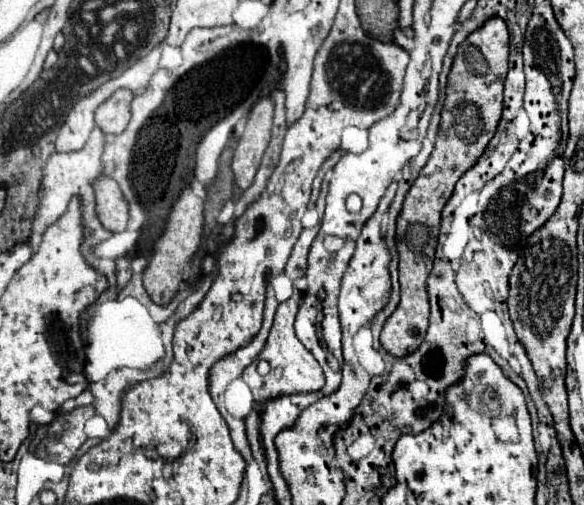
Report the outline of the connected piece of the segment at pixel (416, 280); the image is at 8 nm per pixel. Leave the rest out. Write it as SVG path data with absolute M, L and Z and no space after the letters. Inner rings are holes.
M498 16L488 18L476 28L460 46L454 56L452 70L446 80L446 100L442 108L440 130L436 136L430 160L410 186L402 210L396 220L396 246L398 246L398 274L400 274L400 302L386 320L380 344L392 356L412 354L424 340L428 328L428 292L426 278L432 270L434 252L440 234L440 212L452 196L458 178L476 164L486 144L496 134L502 118L502 92L508 72L508 28Z

